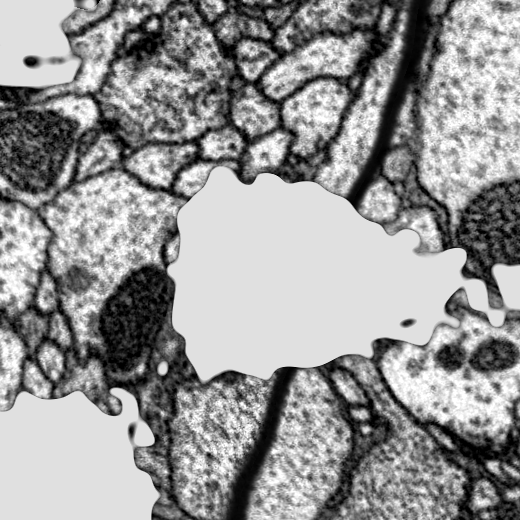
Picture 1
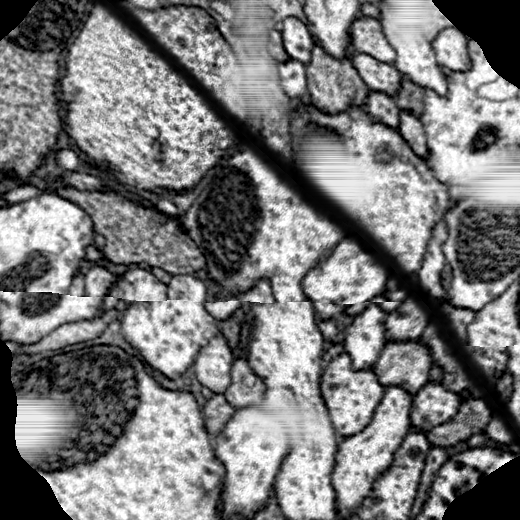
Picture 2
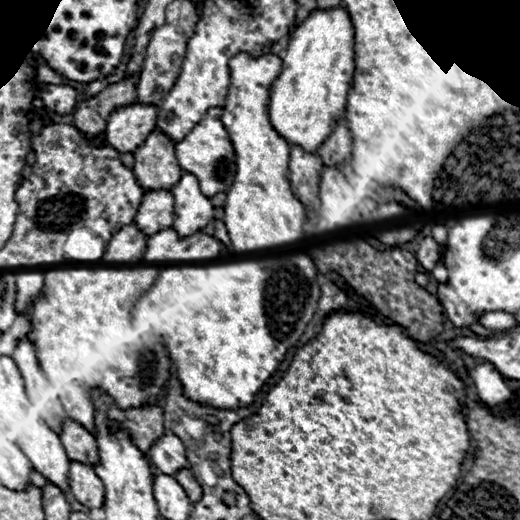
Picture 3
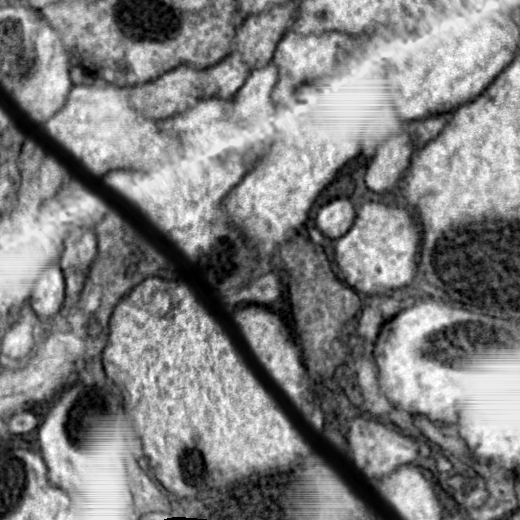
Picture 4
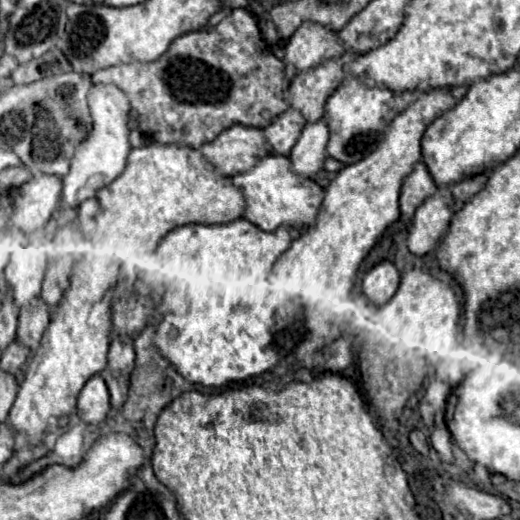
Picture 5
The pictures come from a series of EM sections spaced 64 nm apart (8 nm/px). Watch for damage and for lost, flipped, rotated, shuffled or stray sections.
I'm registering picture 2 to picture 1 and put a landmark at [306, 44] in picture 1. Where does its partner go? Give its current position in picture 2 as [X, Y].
[396, 442]

